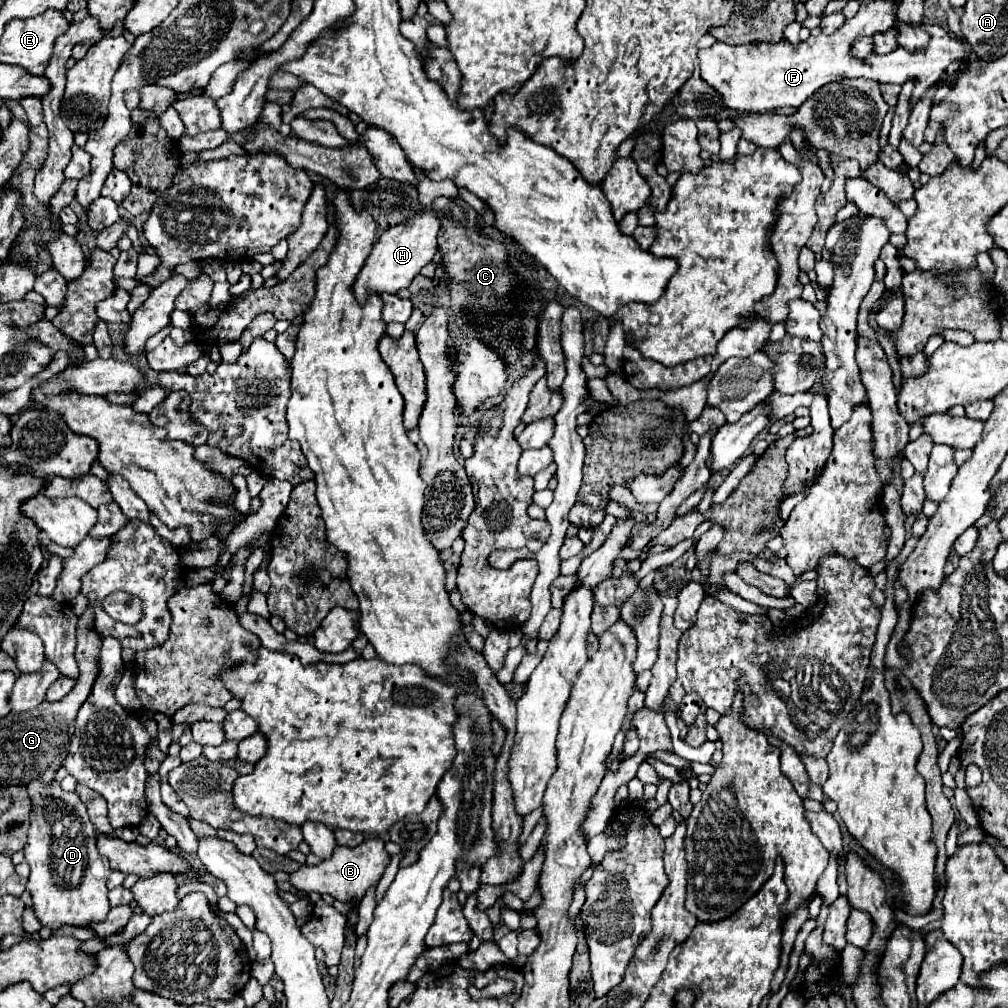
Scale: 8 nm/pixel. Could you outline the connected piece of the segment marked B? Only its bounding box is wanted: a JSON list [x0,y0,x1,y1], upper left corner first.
[290,838,390,902]

